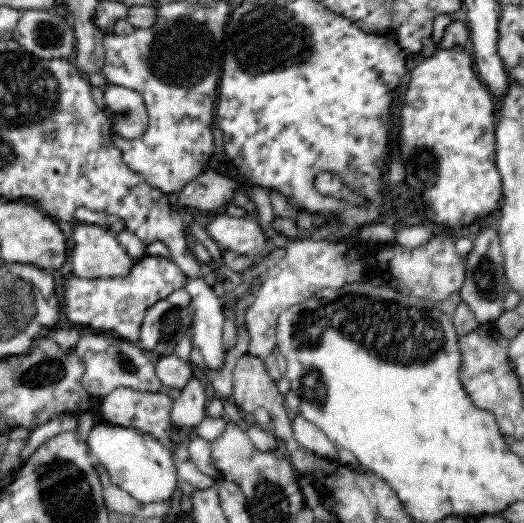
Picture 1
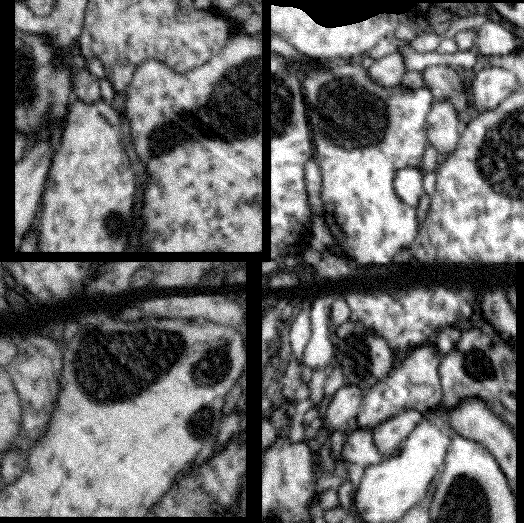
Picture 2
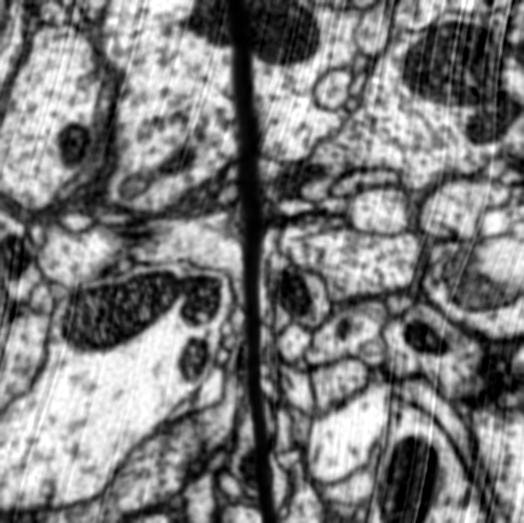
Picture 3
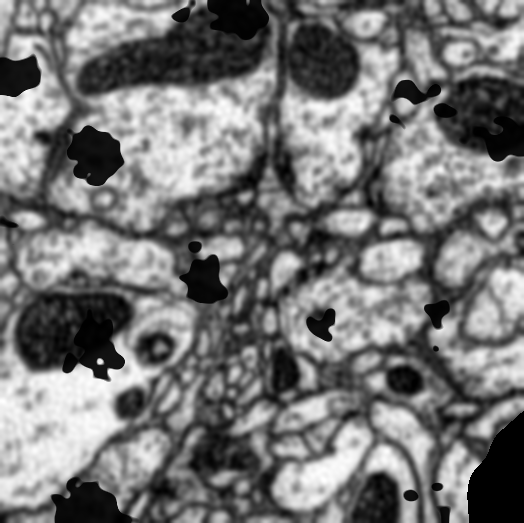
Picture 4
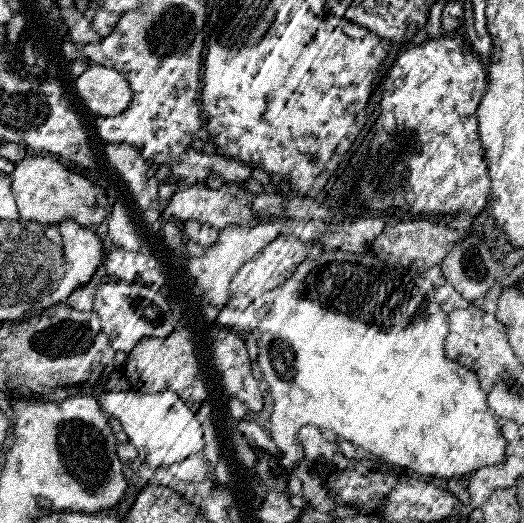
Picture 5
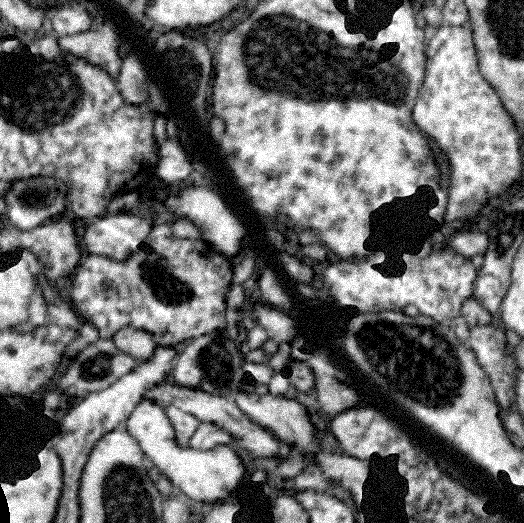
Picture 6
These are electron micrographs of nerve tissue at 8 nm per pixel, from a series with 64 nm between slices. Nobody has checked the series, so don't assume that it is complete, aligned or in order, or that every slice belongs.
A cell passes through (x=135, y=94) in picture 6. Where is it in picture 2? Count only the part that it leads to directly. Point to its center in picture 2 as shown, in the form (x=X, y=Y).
(x=442, y=123)

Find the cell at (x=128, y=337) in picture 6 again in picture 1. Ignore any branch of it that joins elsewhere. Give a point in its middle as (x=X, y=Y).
(x=65, y=339)

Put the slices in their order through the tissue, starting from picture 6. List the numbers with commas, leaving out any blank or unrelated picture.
6, 4, 2, 3, 1, 5

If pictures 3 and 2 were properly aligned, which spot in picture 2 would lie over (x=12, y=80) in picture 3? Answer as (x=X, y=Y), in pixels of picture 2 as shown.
(x=51, y=170)

